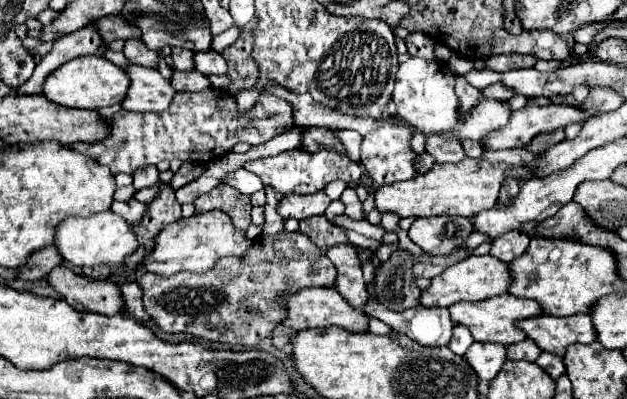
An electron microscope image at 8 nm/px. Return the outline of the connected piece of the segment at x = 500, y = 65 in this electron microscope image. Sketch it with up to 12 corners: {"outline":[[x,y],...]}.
{"outline":[[519,54],[493,56],[487,70],[507,72],[533,68],[533,56]]}

